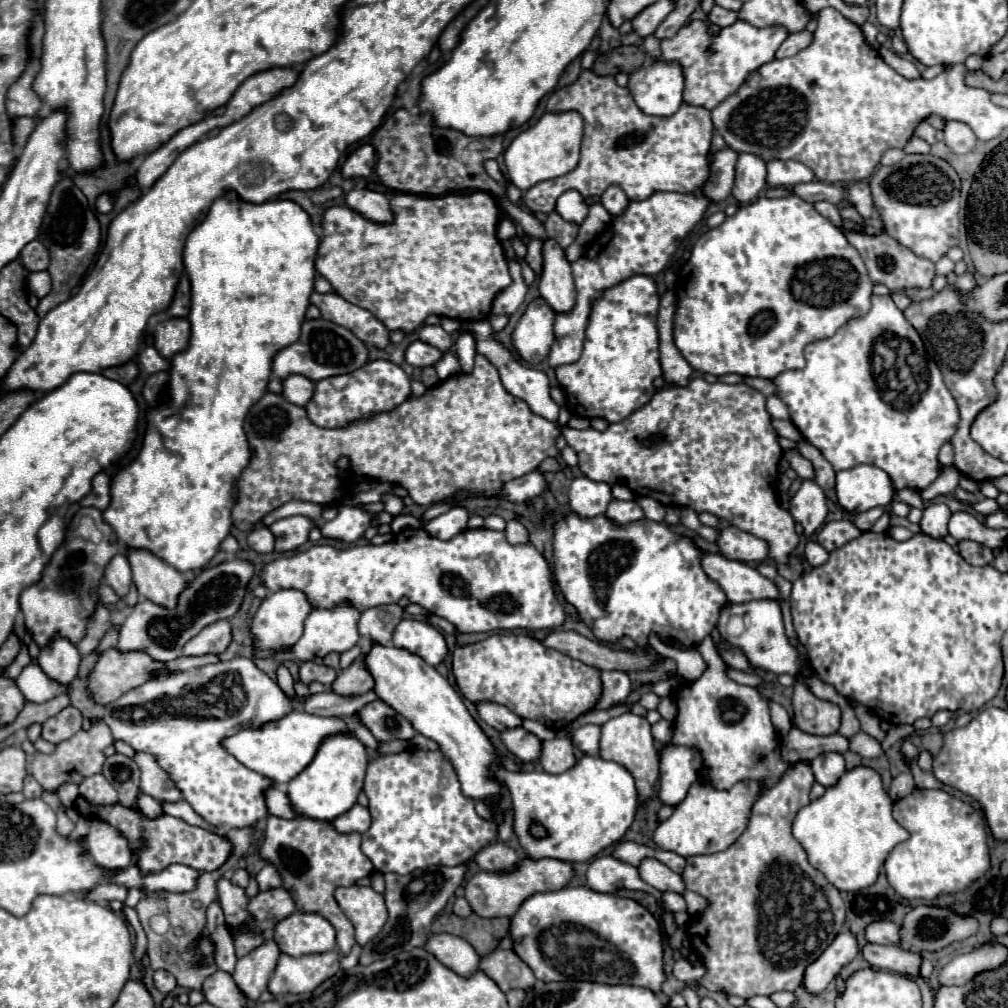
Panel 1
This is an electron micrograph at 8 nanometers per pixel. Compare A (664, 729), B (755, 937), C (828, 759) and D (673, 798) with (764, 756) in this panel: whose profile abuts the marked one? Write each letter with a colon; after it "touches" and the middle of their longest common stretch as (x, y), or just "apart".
A: touches (672, 731)
B: touches (779, 778)
C: apart
D: touches (697, 749)

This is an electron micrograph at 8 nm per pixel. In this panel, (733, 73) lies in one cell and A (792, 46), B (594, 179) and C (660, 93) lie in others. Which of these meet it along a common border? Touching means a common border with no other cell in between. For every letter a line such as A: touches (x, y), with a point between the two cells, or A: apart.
A: touches (779, 45)
B: touches (697, 105)
C: touches (682, 74)

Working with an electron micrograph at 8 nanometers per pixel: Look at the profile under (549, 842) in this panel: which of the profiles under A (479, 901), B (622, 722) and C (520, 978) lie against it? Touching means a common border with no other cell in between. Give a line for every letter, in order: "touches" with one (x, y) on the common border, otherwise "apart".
A: touches (547, 857)
B: touches (627, 771)
C: apart

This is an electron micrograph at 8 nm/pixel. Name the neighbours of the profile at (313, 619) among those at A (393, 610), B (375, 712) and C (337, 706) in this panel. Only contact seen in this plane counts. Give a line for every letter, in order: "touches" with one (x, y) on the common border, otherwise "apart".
A: touches (357, 628)
B: apart
C: apart

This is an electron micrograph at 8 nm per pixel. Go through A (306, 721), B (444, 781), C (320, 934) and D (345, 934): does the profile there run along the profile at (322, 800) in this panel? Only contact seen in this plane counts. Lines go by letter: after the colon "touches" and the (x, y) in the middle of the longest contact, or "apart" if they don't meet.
A: touches (314, 755)
B: touches (365, 772)
C: apart
D: touches (315, 819)

